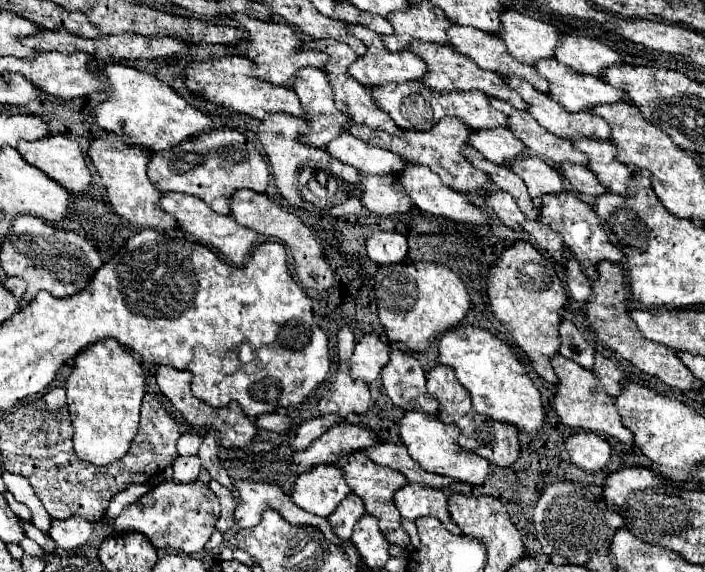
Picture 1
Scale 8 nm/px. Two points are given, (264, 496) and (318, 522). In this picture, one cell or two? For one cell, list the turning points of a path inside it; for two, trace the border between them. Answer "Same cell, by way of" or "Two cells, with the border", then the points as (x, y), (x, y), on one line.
Same cell, by way of (285, 504)

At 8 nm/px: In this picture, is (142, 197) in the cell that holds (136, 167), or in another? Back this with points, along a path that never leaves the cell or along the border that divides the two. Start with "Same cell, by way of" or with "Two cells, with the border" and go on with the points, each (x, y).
Same cell, by way of (146, 182)

